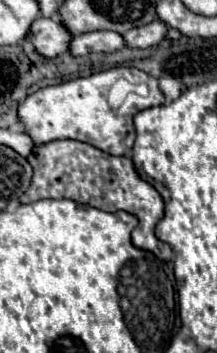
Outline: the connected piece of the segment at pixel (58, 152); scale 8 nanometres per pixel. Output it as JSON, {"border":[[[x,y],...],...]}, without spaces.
{"border":[[[55,140],[35,146],[27,160],[33,166],[33,178],[27,192],[19,198],[21,204],[31,204],[41,198],[69,198],[105,212],[125,210],[139,220],[135,232],[131,234],[135,248],[147,250],[163,262],[171,260],[171,248],[155,238],[155,226],[163,218],[163,200],[149,182],[139,178],[129,158],[105,154],[85,142]]]}

